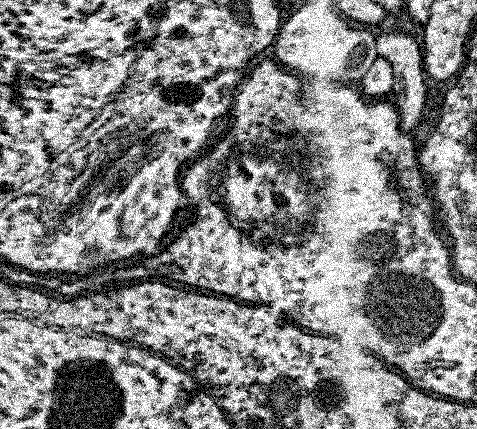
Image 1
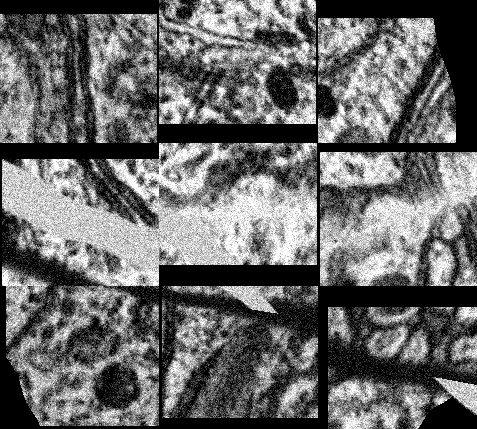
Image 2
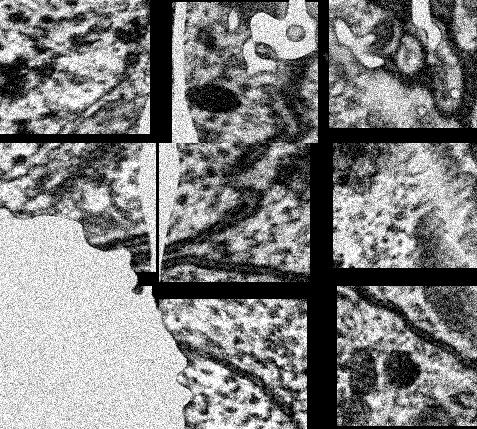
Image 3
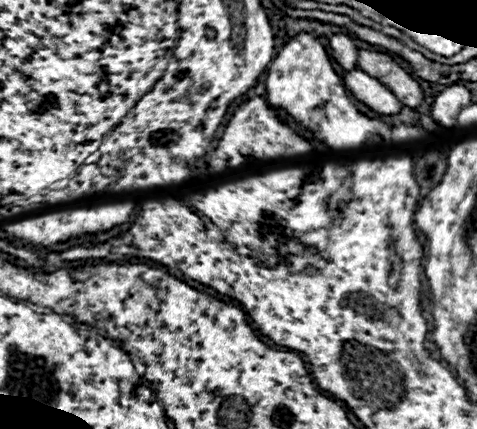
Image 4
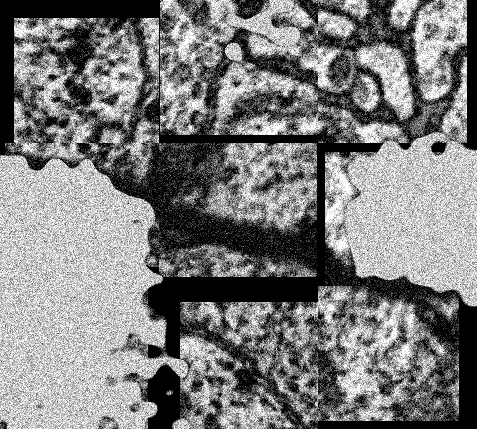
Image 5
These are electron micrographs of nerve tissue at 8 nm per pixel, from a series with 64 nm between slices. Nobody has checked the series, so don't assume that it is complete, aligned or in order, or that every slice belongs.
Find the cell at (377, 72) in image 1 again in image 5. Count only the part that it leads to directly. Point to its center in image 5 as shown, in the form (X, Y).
(367, 95)

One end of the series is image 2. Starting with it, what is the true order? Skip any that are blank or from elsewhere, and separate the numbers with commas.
2, 3, 1, 4, 5

